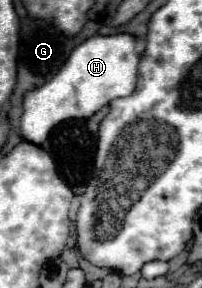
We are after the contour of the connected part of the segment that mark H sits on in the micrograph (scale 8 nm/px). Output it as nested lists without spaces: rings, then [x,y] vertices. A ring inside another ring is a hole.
[[[132,34],[92,36],[78,44],[52,80],[24,94],[20,116],[20,130],[24,140],[42,146],[50,130],[60,122],[90,118],[110,100],[130,96],[136,88],[138,62],[140,54],[136,54],[136,38]]]

